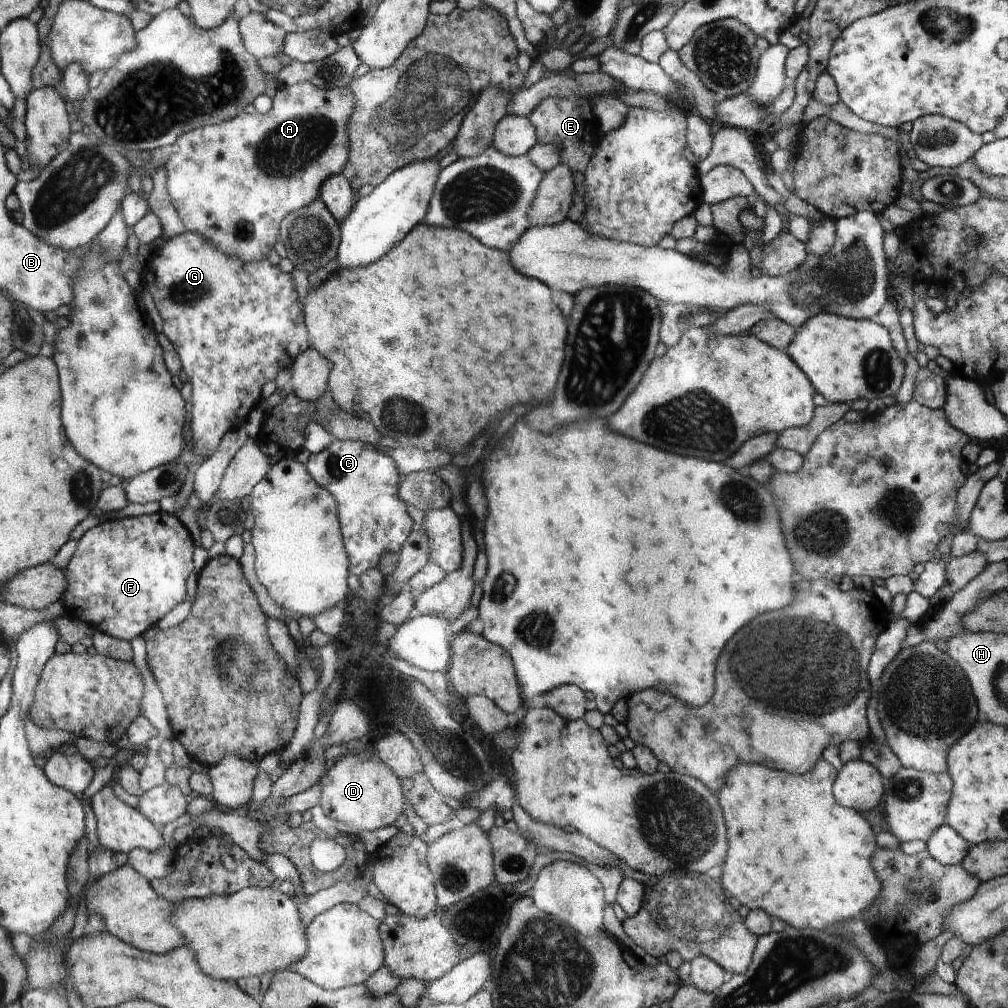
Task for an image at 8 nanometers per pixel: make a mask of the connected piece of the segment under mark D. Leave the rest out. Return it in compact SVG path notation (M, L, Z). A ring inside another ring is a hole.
M348 754L335 763L329 763L328 770L320 778L322 796L318 805L326 816L342 822L351 833L361 834L395 825L406 802L396 776L377 757L360 760L357 755Z

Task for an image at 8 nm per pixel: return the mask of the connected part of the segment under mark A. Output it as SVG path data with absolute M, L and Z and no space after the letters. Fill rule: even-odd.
M300 82L292 86L279 84L278 90L272 98L272 104L272 109L268 114L260 114L258 111L254 112L254 114L247 114L243 111L235 118L221 124L200 126L195 130L190 130L190 132L185 133L174 144L166 148L168 152L168 162L165 164L166 188L170 196L170 202L176 208L180 222L184 224L185 231L202 234L204 240L208 240L220 252L224 252L230 258L235 257L243 260L243 262L266 260L266 256L270 254L270 250L274 248L274 244L278 240L280 222L283 222L283 219L287 218L288 214L312 204L320 196L320 186L334 174L342 173L342 170L347 168L347 164L351 160L350 135L347 127L352 110L355 110L355 96L348 87L319 88L314 86L314 84L310 84L310 82Z

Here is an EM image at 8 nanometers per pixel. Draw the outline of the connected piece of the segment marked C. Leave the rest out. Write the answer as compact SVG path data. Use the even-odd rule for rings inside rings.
M335 439L322 452L311 453L305 467L320 487L331 492L339 506L339 522L353 575L359 577L377 569L380 558L388 552L399 555L414 524L406 512L406 502L399 496L399 467L389 454L378 445Z

